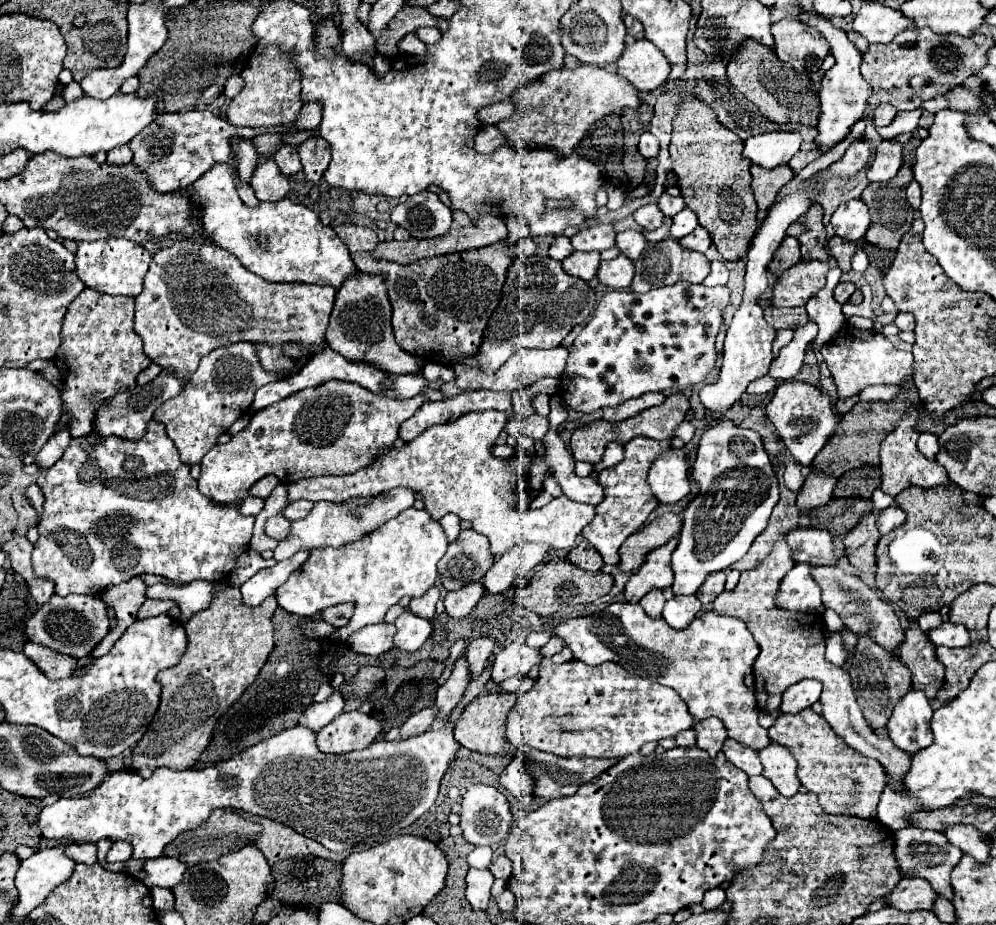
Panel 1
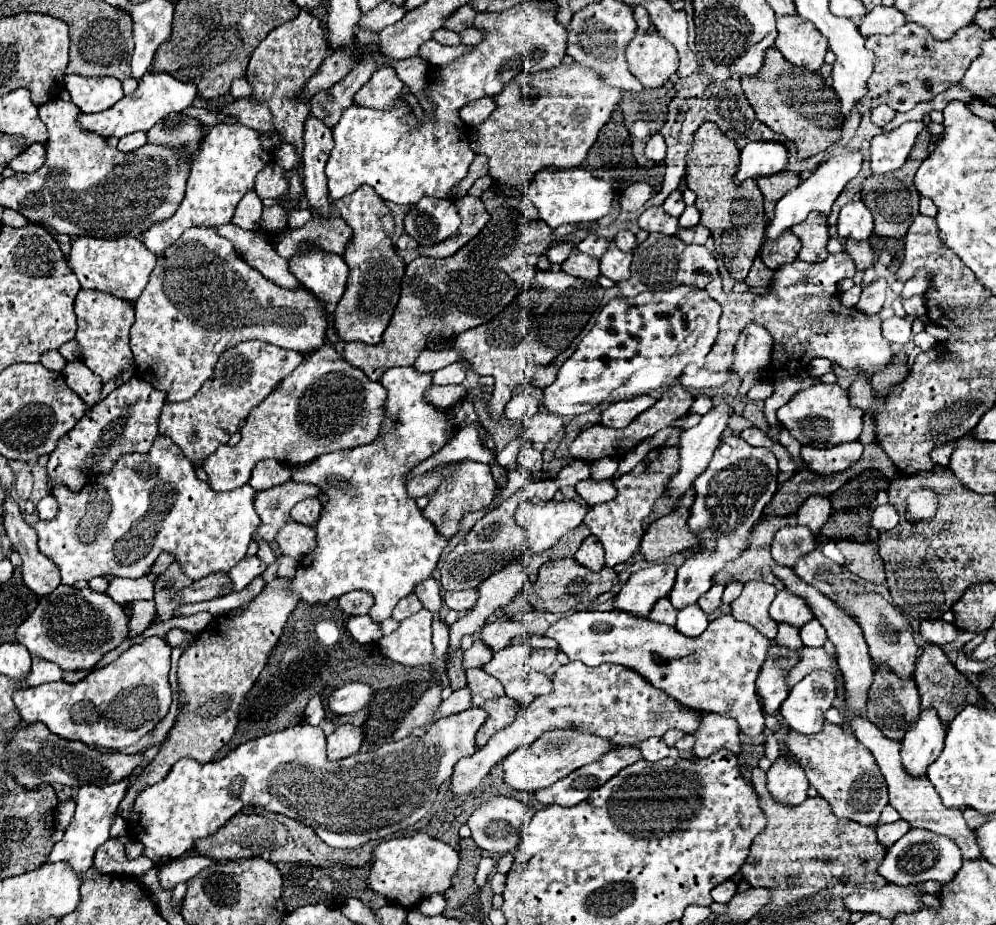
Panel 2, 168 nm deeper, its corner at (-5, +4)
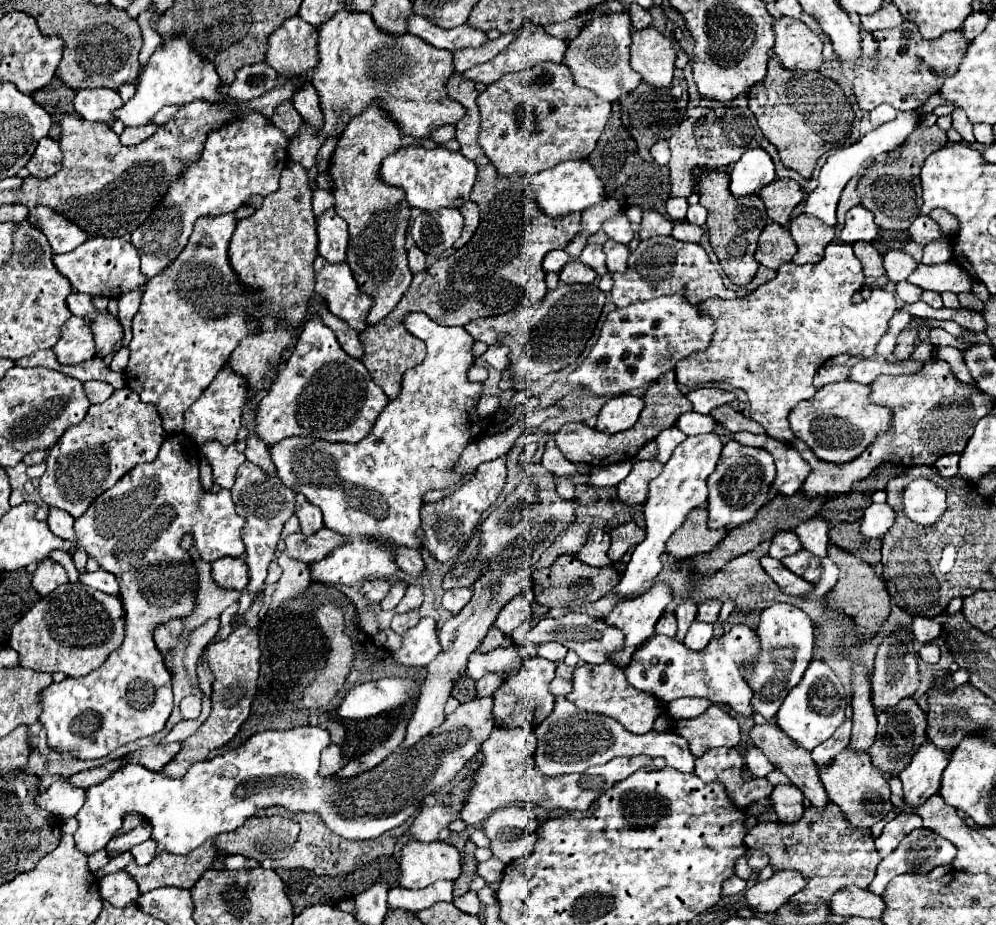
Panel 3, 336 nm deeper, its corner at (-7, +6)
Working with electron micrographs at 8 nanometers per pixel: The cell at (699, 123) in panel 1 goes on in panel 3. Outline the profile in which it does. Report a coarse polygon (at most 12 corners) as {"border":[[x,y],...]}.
{"border":[[694,170],[712,250],[736,286],[758,270],[768,224],[756,194],[736,198],[726,170]]}

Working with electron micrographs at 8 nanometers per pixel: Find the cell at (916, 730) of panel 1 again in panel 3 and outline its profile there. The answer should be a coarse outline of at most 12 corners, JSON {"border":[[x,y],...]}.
{"border":[[926,740],[900,772],[904,800],[922,804],[940,788],[946,752]]}

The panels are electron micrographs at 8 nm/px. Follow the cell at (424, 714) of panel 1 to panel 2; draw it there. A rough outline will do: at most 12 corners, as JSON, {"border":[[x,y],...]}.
{"border":[[460,688],[440,704],[438,716],[472,706],[470,688]]}

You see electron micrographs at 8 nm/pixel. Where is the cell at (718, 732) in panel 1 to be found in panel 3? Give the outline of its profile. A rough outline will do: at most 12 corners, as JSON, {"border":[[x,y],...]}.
{"border":[[712,704],[698,718],[672,722],[696,758],[740,744],[738,722]]}

